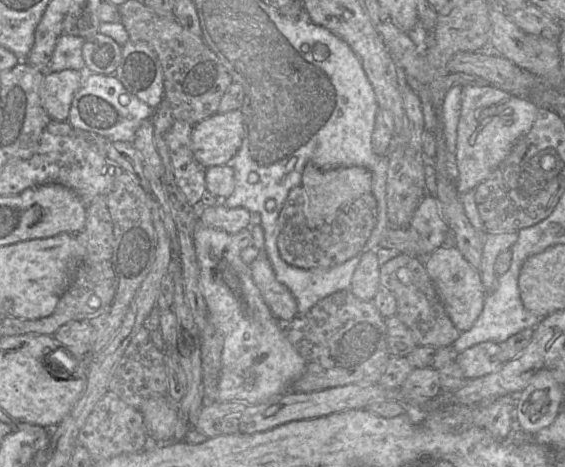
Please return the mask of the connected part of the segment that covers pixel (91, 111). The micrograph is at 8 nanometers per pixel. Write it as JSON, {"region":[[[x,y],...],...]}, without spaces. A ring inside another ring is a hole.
{"region":[[[86,73],[76,92],[67,122],[75,129],[103,136],[111,141],[133,143],[139,126],[153,117],[155,109],[128,92],[115,75]]]}

